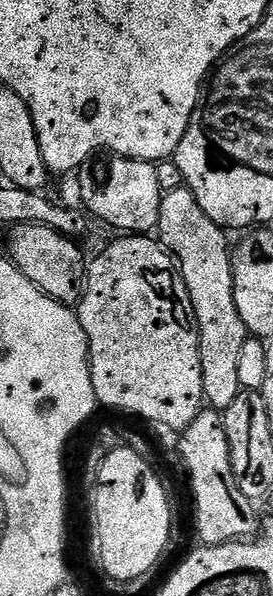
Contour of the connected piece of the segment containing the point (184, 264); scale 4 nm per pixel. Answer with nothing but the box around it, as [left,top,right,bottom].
[157,187,247,411]

